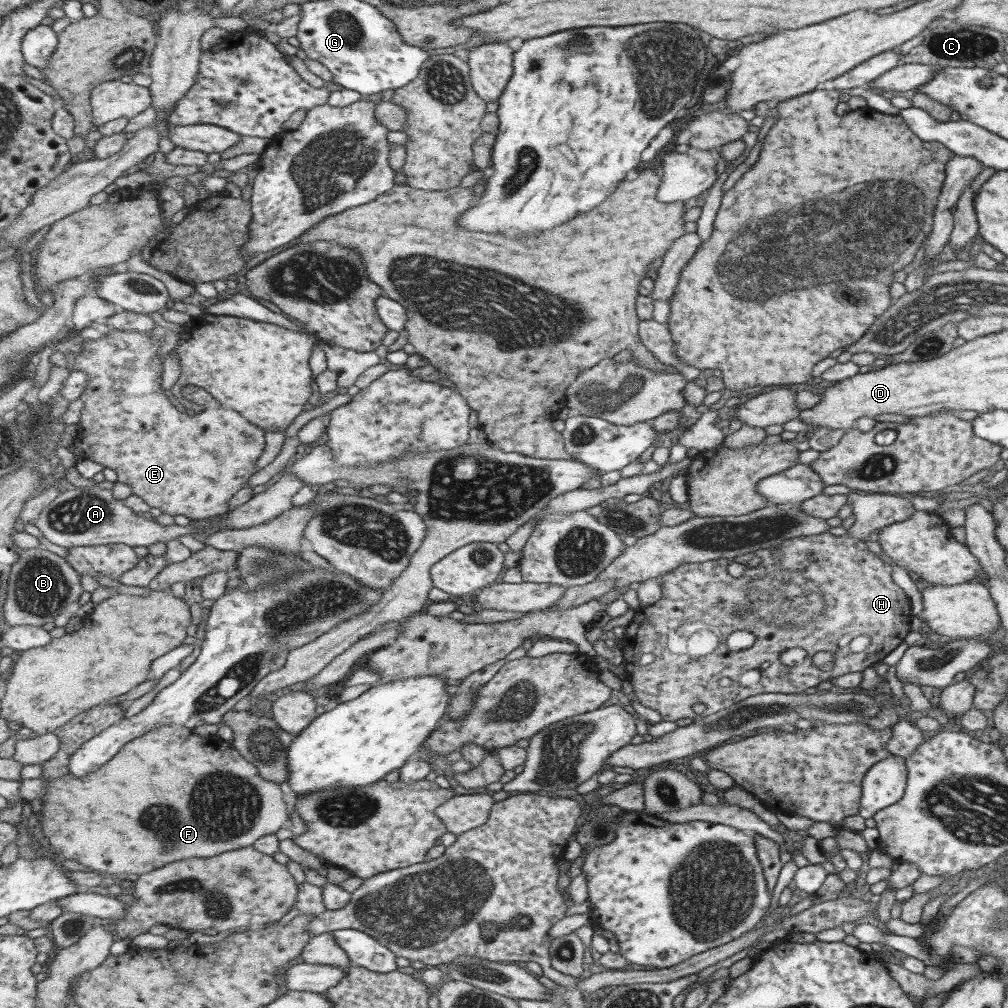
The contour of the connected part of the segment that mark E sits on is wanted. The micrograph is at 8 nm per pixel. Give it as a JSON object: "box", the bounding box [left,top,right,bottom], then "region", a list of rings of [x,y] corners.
{"box":[70,329,267,521],"region":[[[110,329],[103,339],[88,340],[83,354],[75,360],[70,372],[87,374],[87,386],[79,396],[83,402],[78,436],[74,442],[76,456],[85,457],[113,469],[119,481],[130,484],[134,494],[147,505],[169,516],[186,516],[191,521],[226,516],[231,498],[259,470],[256,460],[267,447],[266,430],[252,424],[245,416],[227,408],[213,412],[181,414],[165,396],[161,386],[163,360],[159,358],[161,343],[149,339],[149,332]]]}

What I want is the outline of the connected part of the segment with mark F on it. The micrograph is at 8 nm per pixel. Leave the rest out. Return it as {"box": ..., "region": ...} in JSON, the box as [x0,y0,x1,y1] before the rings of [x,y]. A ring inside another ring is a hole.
{"box":[21,725,289,876],"region":[[[173,725],[162,726],[151,730],[147,734],[131,740],[98,771],[82,777],[63,775],[56,779],[47,781],[45,777],[22,781],[21,794],[27,800],[42,800],[42,831],[53,849],[64,856],[65,859],[76,861],[91,871],[107,873],[110,875],[135,874],[138,876],[147,875],[157,869],[163,869],[166,864],[183,861],[186,859],[212,858],[221,854],[240,850],[241,848],[253,847],[260,839],[270,834],[276,834],[289,822],[289,804],[283,800],[285,795],[281,786],[275,781],[270,781],[262,775],[258,766],[251,765],[245,760],[239,750],[235,750],[228,741],[213,746],[210,742],[200,739],[193,729],[177,727]]]}

